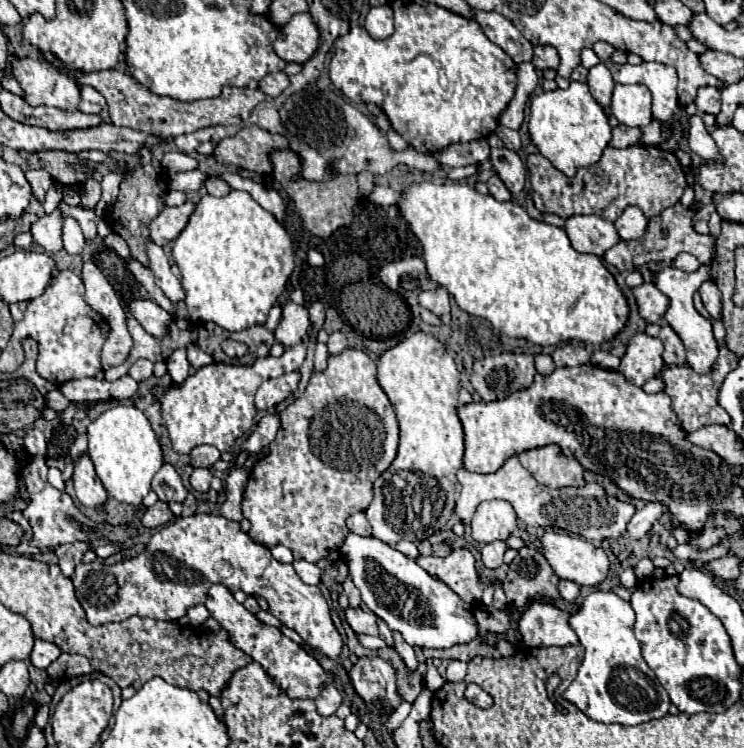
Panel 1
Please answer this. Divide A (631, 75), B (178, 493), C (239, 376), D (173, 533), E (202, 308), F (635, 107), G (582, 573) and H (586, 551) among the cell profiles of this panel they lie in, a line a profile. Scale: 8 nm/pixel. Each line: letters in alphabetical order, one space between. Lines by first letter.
A
B
C
D
E
F
G H

